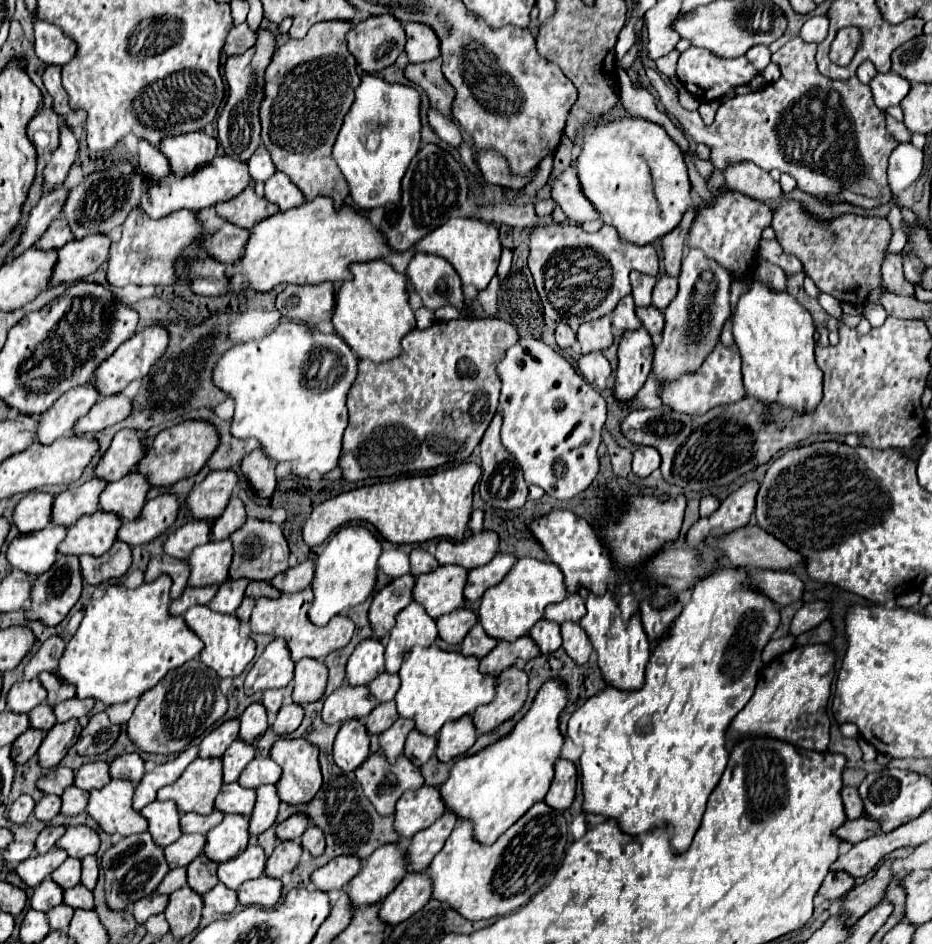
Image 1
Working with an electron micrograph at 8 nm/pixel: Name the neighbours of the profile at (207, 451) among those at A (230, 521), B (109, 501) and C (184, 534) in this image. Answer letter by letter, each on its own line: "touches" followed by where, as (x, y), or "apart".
A: apart
B: touches (144, 475)
C: apart

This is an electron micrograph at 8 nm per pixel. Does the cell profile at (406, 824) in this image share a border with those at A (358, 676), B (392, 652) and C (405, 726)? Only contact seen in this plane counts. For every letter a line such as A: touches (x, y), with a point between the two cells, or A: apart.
A: apart
B: apart
C: apart

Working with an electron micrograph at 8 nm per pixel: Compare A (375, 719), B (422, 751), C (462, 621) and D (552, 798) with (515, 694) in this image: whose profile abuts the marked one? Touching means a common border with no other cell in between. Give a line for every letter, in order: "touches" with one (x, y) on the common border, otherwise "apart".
A: apart
B: apart
C: apart
D: apart

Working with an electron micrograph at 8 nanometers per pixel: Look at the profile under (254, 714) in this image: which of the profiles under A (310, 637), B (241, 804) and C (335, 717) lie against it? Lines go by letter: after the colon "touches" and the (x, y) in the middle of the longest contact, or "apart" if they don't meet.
A: apart
B: apart
C: apart

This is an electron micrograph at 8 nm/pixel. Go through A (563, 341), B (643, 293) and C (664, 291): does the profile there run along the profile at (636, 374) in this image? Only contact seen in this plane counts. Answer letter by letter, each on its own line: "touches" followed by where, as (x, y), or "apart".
A: apart
B: apart
C: apart

